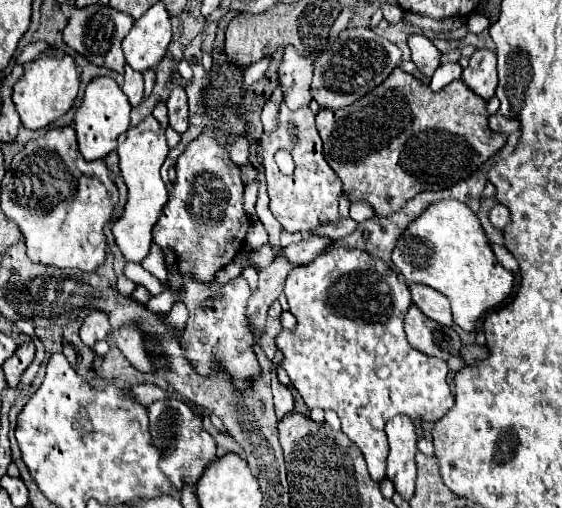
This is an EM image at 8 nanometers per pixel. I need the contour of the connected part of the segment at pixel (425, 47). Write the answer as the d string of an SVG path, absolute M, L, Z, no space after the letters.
M425 35L409 37L409 47L411 47L411 59L417 65L417 69L425 77L433 77L435 69L441 65L441 51Z

